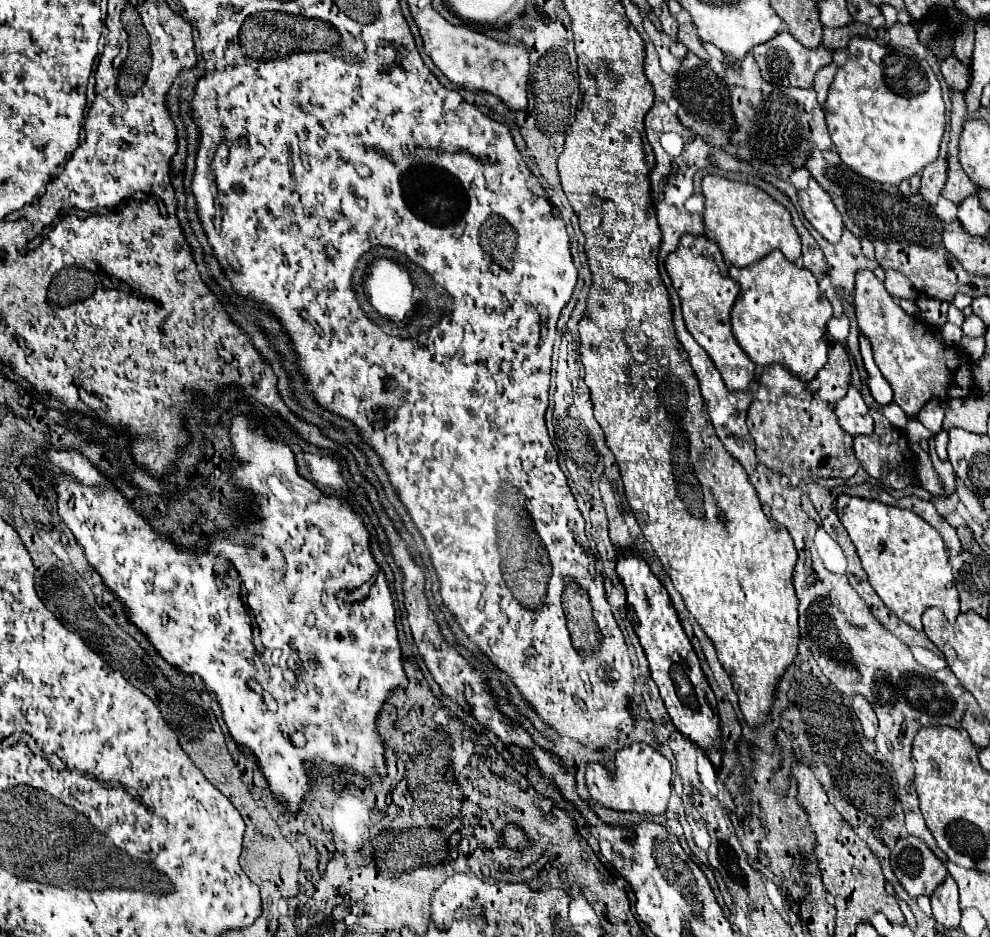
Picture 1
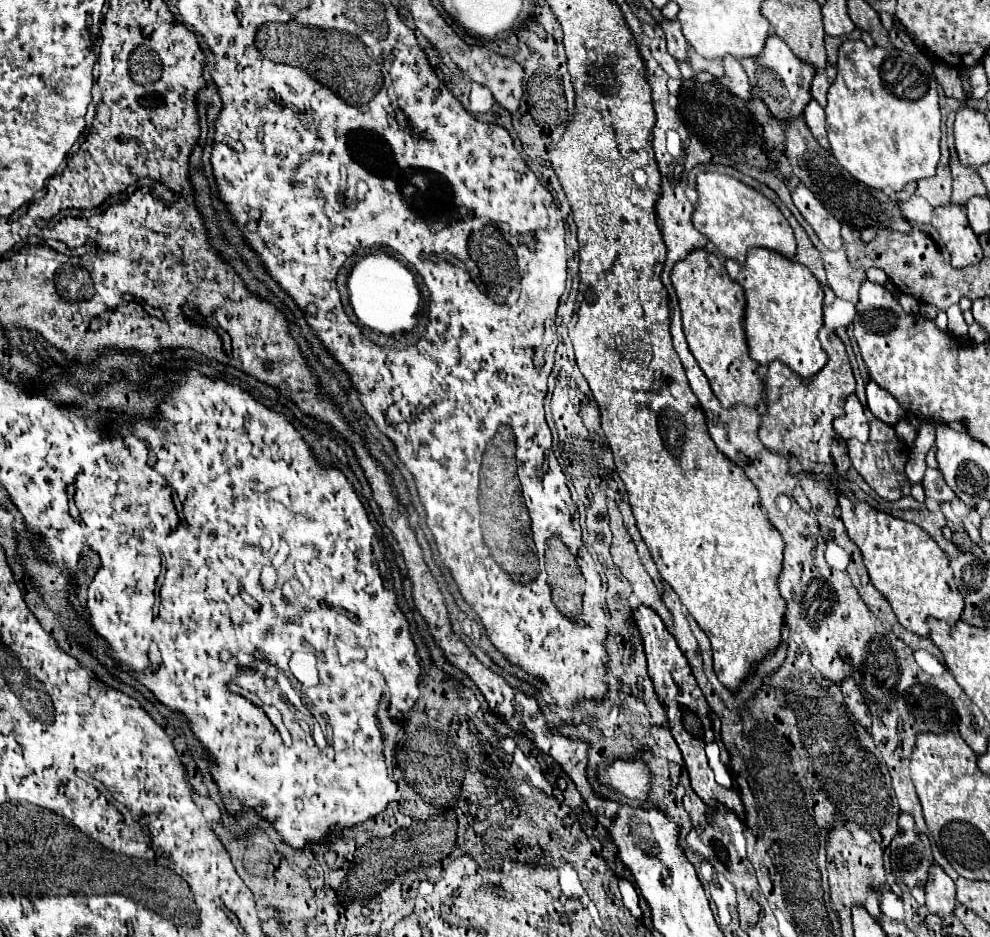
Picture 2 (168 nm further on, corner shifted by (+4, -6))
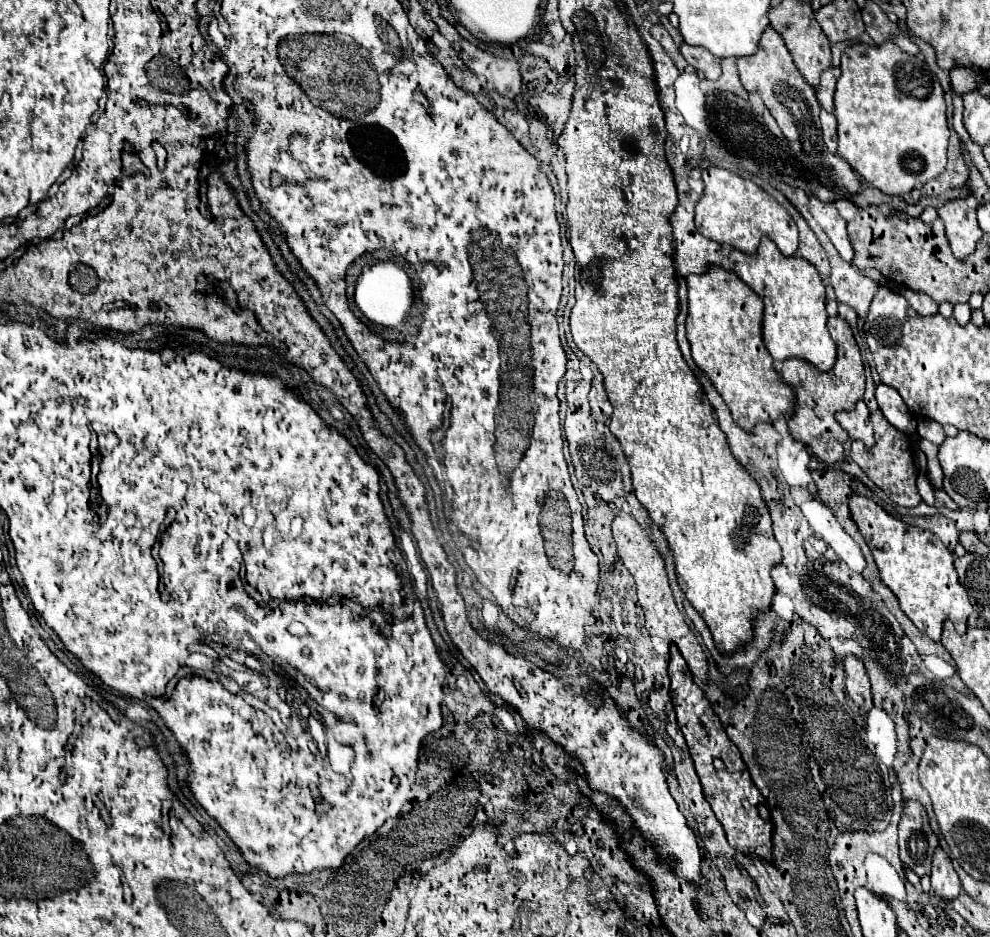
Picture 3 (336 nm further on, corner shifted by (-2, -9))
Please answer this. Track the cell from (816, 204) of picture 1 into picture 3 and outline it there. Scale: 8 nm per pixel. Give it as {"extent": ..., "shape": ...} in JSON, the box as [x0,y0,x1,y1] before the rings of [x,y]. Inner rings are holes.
{"extent":[810,197,854,263],"shape":[[[810,197],[810,215],[818,221],[822,231],[830,237],[830,241],[836,247],[836,251],[840,253],[840,257],[850,263],[854,257],[854,251],[852,251],[852,245],[846,235],[846,221],[836,211],[836,207],[832,203],[824,203],[816,197]]]}

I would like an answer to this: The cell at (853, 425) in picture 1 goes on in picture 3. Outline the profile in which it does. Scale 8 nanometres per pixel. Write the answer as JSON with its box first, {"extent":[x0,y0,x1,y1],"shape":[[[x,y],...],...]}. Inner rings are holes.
{"extent":[836,401,874,447],"shape":[[[858,401],[854,411],[840,411],[840,413],[836,413],[836,421],[850,435],[850,439],[860,439],[860,441],[864,441],[866,447],[874,445],[870,413],[868,413],[868,407],[866,407],[864,401]]]}

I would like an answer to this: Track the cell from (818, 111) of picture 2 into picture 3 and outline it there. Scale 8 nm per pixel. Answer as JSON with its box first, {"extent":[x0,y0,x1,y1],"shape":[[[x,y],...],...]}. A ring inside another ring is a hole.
{"extent":[820,111,838,153],"shape":[[[820,111],[820,123],[822,123],[822,137],[826,141],[826,145],[830,147],[832,153],[836,153],[838,145],[836,145],[836,117],[828,111]]]}

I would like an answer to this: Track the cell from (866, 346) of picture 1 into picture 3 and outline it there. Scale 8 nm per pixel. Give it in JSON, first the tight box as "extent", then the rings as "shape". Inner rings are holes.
{"extent":[876,385,916,435],"shape":[[[878,385],[876,387],[876,401],[878,407],[882,411],[882,415],[886,417],[886,421],[890,421],[890,425],[894,425],[898,431],[912,435],[916,433],[916,417],[914,413],[910,413],[910,409],[904,405],[902,397],[898,395],[898,391],[894,387],[888,385]]]}

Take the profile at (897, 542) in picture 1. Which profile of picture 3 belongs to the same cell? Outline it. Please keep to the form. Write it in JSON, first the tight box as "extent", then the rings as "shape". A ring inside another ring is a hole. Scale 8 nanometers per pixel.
{"extent":[850,493,972,641],"shape":[[[854,493],[850,497],[850,509],[854,523],[858,525],[858,531],[872,549],[882,581],[898,597],[900,609],[908,615],[908,619],[934,641],[940,641],[942,623],[946,619],[950,619],[956,631],[964,635],[966,619],[972,611],[972,605],[966,589],[962,589],[958,581],[954,569],[954,555],[942,545],[942,541],[936,539],[930,531],[894,519],[868,497]]]}

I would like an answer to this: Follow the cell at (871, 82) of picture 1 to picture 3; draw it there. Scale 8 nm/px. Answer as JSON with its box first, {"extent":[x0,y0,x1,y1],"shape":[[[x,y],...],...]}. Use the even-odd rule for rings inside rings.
{"extent":[834,43,948,195],"shape":[[[856,43],[842,53],[842,75],[834,93],[834,115],[838,119],[838,153],[852,165],[862,179],[886,195],[904,195],[914,187],[924,187],[946,167],[948,123],[946,101],[938,77],[916,55],[904,53],[894,43],[882,47]]]}

